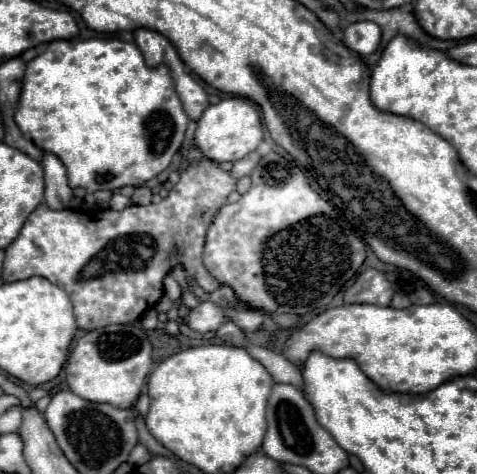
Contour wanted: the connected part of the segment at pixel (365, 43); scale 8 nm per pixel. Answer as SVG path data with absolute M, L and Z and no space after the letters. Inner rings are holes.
M359 21L349 25L343 31L343 41L349 49L353 49L359 55L369 55L379 47L381 41L381 29L373 21Z

